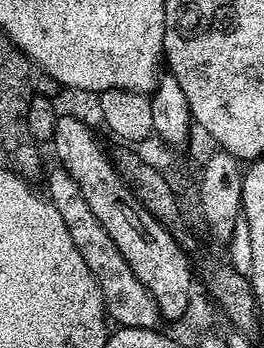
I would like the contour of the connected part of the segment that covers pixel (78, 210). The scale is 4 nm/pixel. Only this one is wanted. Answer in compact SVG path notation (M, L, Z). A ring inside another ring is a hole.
M52 163L47 166L44 173L46 179L47 198L56 206L56 211L60 213L68 233L72 236L73 244L80 250L80 255L84 263L88 265L89 272L96 278L97 287L101 291L103 303L106 306L107 316L117 326L128 328L152 328L156 329L162 321L159 307L155 298L147 291L147 287L139 281L131 266L124 260L120 249L116 248L116 243L109 237L96 215L89 208L88 201L84 198L84 193L72 175L59 163Z

